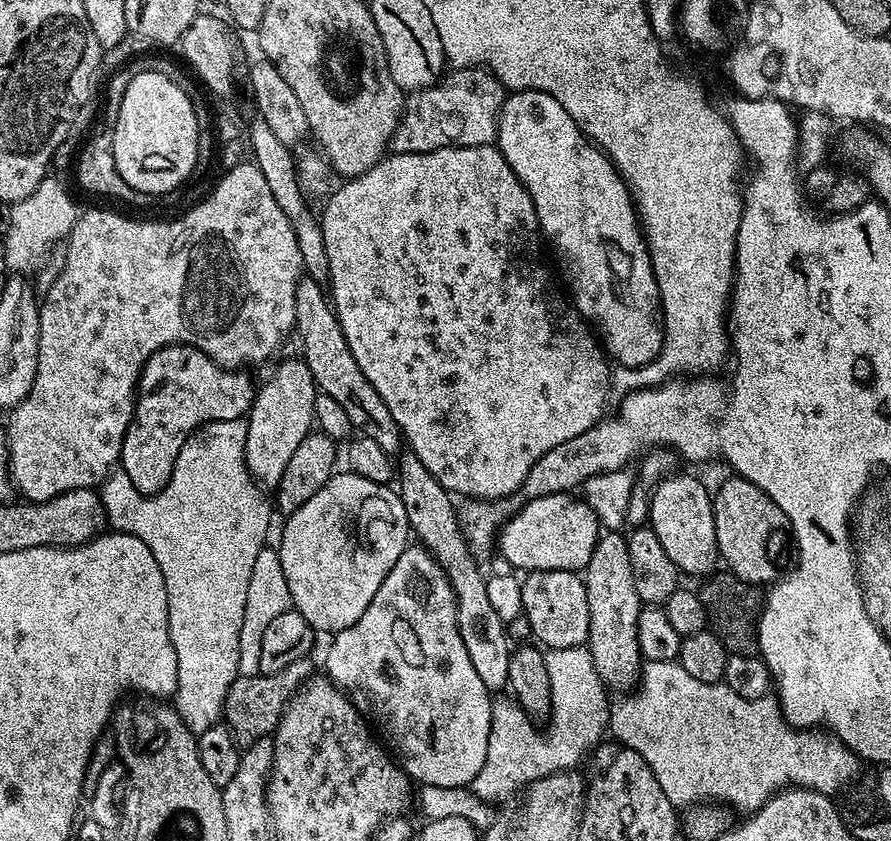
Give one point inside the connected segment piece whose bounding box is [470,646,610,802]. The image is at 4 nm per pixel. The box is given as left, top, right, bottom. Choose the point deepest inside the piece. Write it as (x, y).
(517, 755)

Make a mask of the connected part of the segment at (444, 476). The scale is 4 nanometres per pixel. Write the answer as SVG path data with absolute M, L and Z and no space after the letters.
M492 144L466 146L465 148L443 148L442 150L423 152L422 154L402 154L401 152L388 154L370 170L366 170L360 176L345 179L341 184L344 185L325 202L324 213L321 211L318 219L322 230L322 238L326 242L326 258L330 262L327 283L327 287L330 289L330 303L336 311L338 322L342 326L346 346L350 346L350 354L354 354L354 362L358 362L358 367L362 370L362 374L366 374L370 386L374 386L374 390L378 390L382 402L386 402L386 410L390 410L390 414L400 428L407 447L420 459L422 466L426 466L426 470L430 470L430 474L434 474L438 478L438 482L447 492L455 494L457 497L459 497L458 495L468 496L464 498L475 498L477 500L503 500L512 496L513 493L519 492L521 486L523 486L526 474L530 474L530 466L534 466L534 462L538 462L538 458L542 458L542 454L546 454L546 450L554 450L554 446L562 446L562 442L570 442L570 438L578 438L578 434L586 434L586 430L590 430L595 424L599 424L605 415L604 403L610 400L609 357L598 343L588 321L576 311L575 307L570 303L569 297L563 291L560 293L556 289L556 284L552 281L547 266L540 261L542 233L538 222L538 214L534 210L534 202L530 198L526 186L522 186L518 174L514 174L514 170L510 170L510 162L506 162L506 158L500 153L499 147Z

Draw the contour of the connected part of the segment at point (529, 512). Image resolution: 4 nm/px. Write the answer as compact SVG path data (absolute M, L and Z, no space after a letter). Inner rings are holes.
M559 492L549 496L539 496L527 501L511 518L506 521L498 533L498 549L504 555L509 569L520 570L525 573L538 570L566 570L579 573L590 562L590 554L594 554L594 546L602 535L600 520L590 510L590 506L579 495Z

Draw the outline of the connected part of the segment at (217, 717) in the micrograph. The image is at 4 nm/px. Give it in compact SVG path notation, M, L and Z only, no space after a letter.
M243 419L215 420L213 424L205 424L202 429L204 440L200 437L200 434L193 434L188 437L188 441L182 446L182 450L178 450L178 458L174 462L170 482L161 492L157 492L154 496L141 496L134 486L134 482L130 482L130 474L126 474L122 470L109 472L103 484L99 485L98 488L108 524L115 531L125 532L134 538L139 538L141 542L146 542L146 546L150 546L150 554L154 554L154 559L158 562L158 570L162 570L162 578L166 582L170 642L174 646L174 654L178 658L178 686L174 697L174 707L176 713L182 718L184 725L191 732L197 734L210 730L210 726L221 723L226 694L230 690L232 683L236 681L237 676L240 675L238 670L238 634L242 634L242 614L246 614L246 589L250 587L250 574L254 570L254 561L258 559L258 554L266 546L267 540L264 539L268 536L268 527L272 524L272 516L274 517L274 508L269 497L268 500L264 497L267 495L262 491L260 485L253 480L246 466L244 451L246 450L247 429L247 423Z

